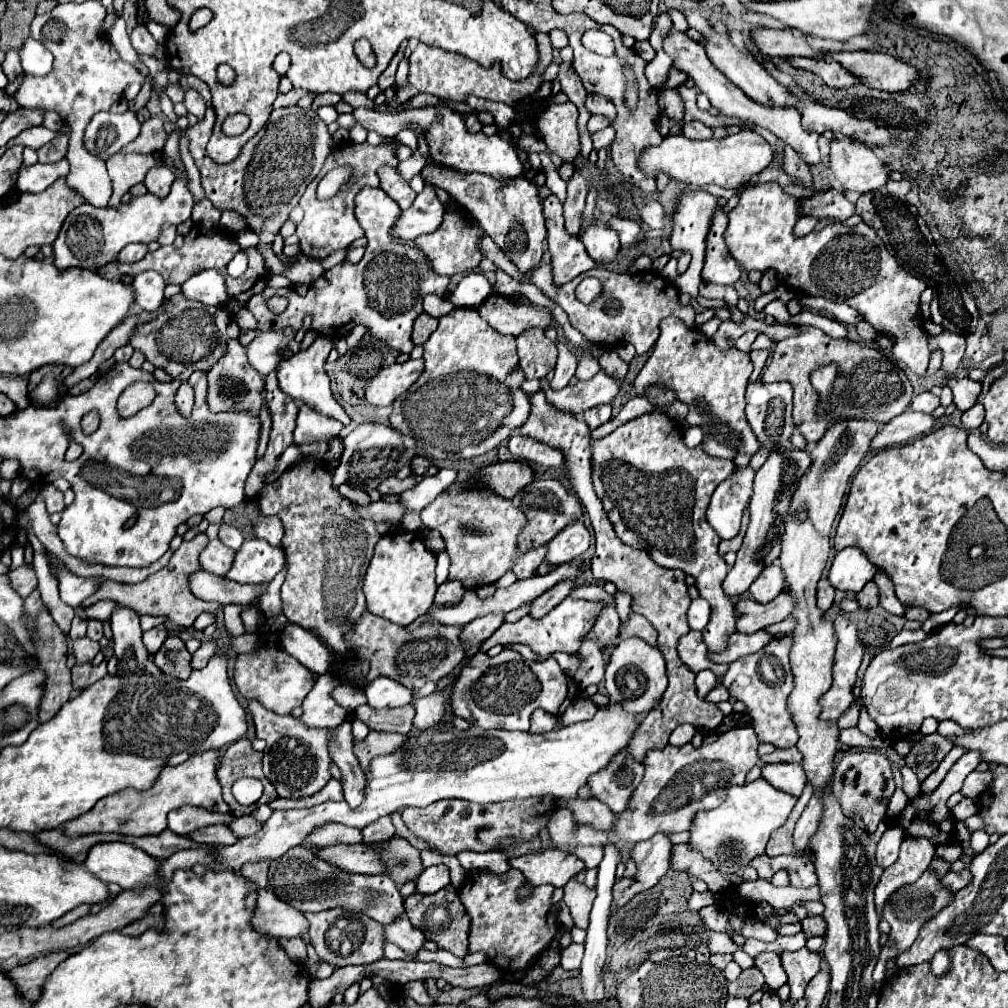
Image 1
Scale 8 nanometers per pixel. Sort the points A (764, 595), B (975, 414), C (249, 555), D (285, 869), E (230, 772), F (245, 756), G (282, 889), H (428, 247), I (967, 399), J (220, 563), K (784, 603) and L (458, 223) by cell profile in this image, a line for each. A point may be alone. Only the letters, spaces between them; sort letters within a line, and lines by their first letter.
A
B
C
D G
E F
H L
I
J
K

